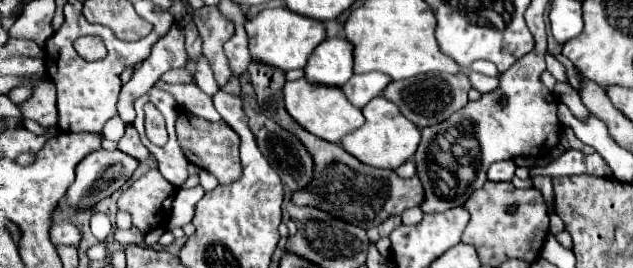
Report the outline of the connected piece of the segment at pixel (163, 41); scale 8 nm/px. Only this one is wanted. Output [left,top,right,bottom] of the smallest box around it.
[117,23,187,123]

